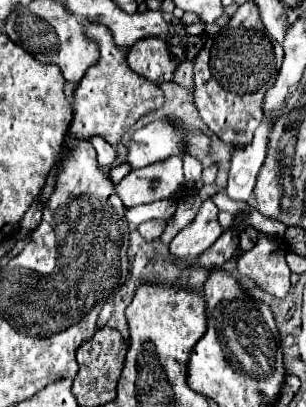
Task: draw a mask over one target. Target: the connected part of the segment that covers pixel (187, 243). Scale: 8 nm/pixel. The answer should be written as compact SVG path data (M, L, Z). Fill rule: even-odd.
M209 199L203 201L197 217L185 229L181 229L169 243L171 255L177 259L195 259L203 251L207 251L223 233L217 213L219 209Z

